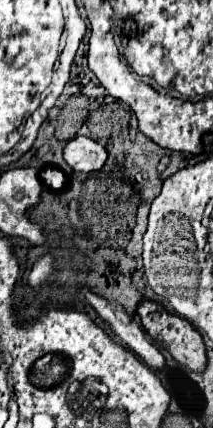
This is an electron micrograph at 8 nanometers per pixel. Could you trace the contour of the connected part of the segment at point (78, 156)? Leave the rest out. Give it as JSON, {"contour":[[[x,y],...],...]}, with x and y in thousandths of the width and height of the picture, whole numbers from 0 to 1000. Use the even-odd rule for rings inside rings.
{"contour":[[[347,320],[310,334],[300,348],[300,371],[310,381],[376,404],[432,404],[432,400],[469,400],[479,386],[498,381],[498,348],[432,329],[423,320]]]}

